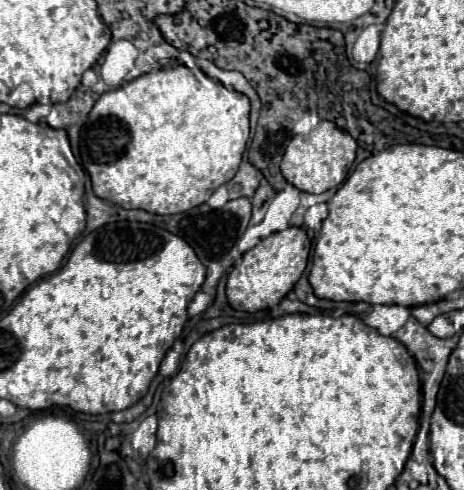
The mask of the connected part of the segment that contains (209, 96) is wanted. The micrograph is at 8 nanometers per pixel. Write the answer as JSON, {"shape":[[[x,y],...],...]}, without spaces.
{"shape":[[[186,66],[142,74],[136,80],[104,92],[88,114],[80,140],[80,162],[90,174],[98,198],[122,208],[142,208],[152,214],[178,214],[204,204],[212,192],[236,174],[250,136],[250,100],[224,88],[200,72],[200,80]]]}

